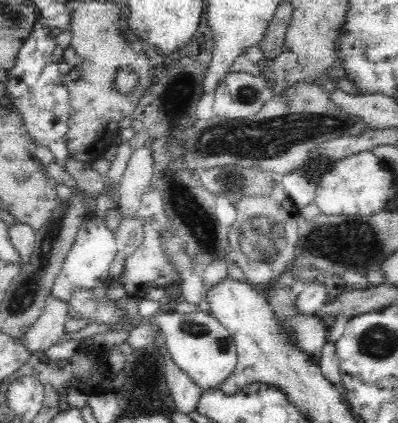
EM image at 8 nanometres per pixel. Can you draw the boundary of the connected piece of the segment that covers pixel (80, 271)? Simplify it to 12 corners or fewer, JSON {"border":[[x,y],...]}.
{"border":[[88,214],[50,296],[111,281],[116,236]]}

